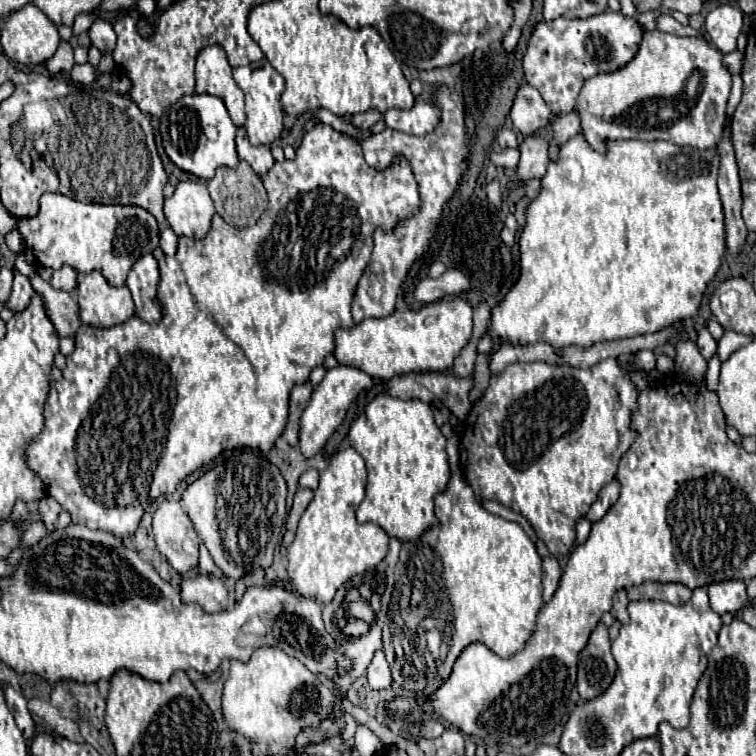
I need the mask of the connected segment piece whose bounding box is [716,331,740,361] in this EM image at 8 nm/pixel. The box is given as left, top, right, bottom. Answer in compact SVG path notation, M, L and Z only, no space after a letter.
M726 331L724 335L722 335L722 339L718 341L718 349L716 349L716 355L720 357L720 361L726 361L728 357L730 357L730 353L732 353L732 349L736 351L740 345L732 345L732 331Z

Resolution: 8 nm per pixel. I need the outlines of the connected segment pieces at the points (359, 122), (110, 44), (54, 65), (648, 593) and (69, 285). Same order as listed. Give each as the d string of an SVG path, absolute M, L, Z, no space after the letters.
M370 109L370 111L366 111L366 113L358 113L358 115L354 115L352 117L352 123L356 125L356 127L360 127L360 129L370 129L376 121L380 121L382 119L382 113L378 111L378 109Z
M96 19L90 27L90 39L92 39L92 45L98 47L102 53L110 53L116 45L116 33L112 29L112 23L106 21L106 19Z
M62 41L56 55L46 61L48 71L58 73L58 71L70 71L74 67L74 57L72 57L72 47L68 41Z
M642 583L632 589L628 589L630 599L660 599L668 603L686 603L692 595L692 589L688 589L682 583Z
M38 267L38 275L50 283L54 289L62 291L72 291L76 287L76 271L72 267L60 267L60 269L50 269L50 267Z

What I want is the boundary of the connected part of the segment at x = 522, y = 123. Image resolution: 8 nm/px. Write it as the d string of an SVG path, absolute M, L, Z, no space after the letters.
M524 83L512 103L510 119L514 123L514 129L518 129L522 135L532 135L538 131L538 127L542 127L542 123L546 123L546 119L550 119L550 113L542 95Z

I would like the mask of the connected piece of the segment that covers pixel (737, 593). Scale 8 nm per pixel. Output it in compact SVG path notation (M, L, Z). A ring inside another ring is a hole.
M744 581L710 583L708 585L708 597L710 597L710 607L718 615L736 613L740 607L744 607L748 603Z

